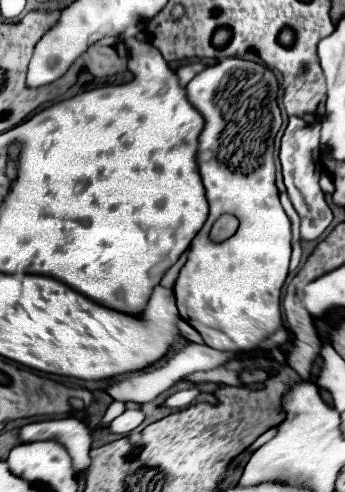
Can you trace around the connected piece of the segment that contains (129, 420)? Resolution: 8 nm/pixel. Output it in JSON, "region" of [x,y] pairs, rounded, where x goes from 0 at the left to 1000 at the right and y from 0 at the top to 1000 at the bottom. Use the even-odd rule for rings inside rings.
{"region":[[[365,831],[351,846],[339,846],[333,854],[322,858],[316,874],[322,874],[328,882],[368,882],[368,878],[391,874],[414,854],[420,854],[420,841],[414,841],[406,831]]]}

